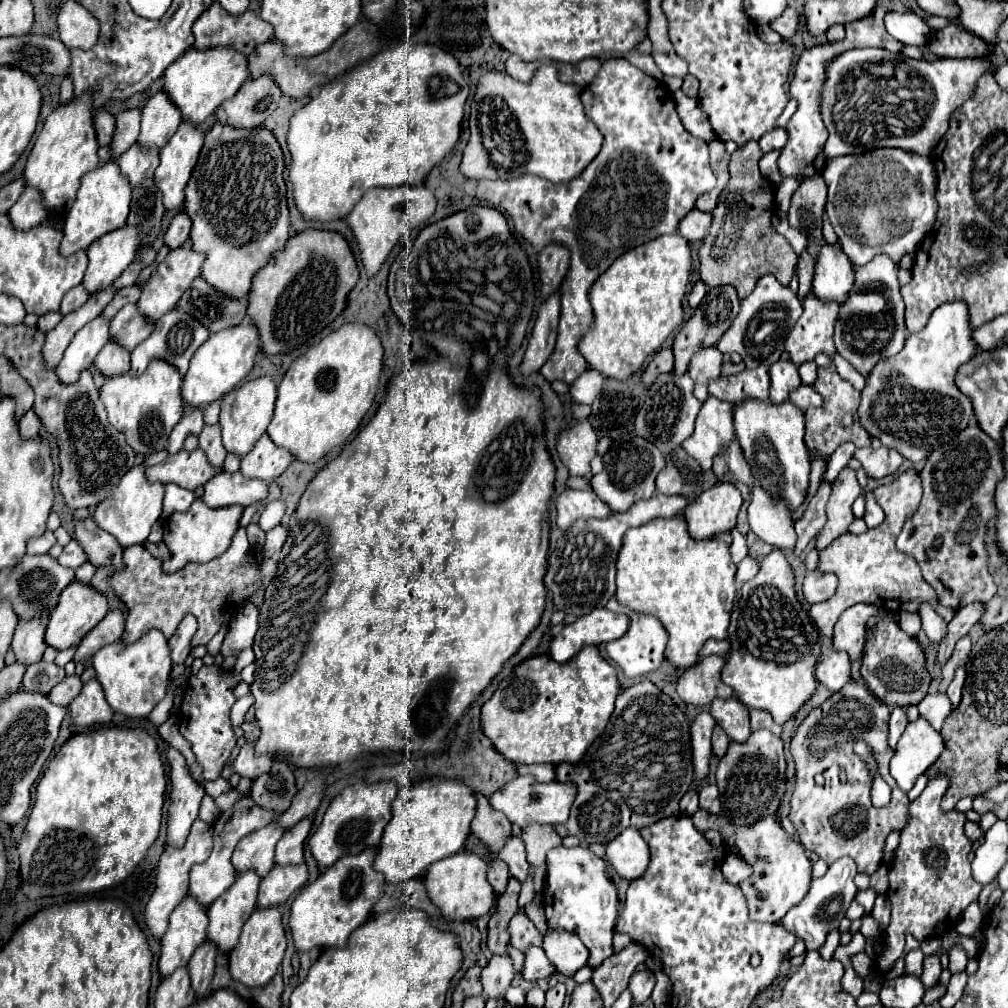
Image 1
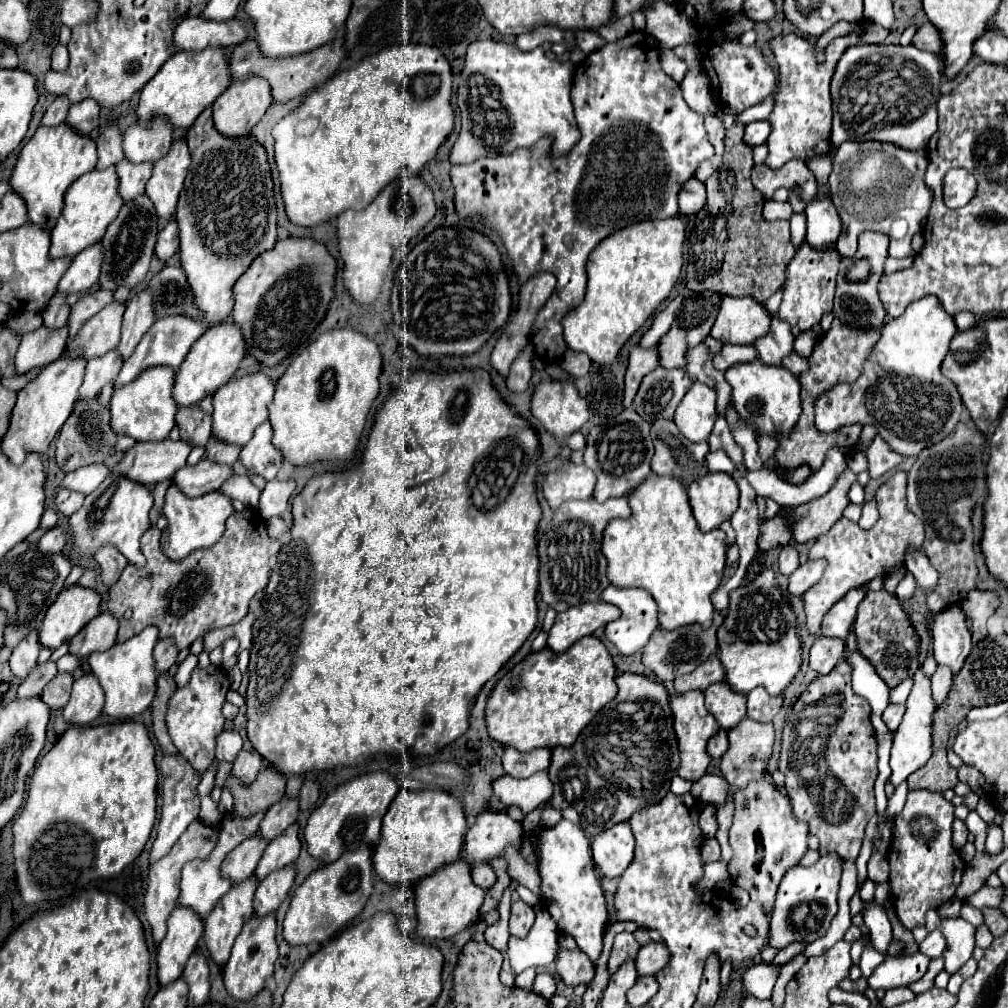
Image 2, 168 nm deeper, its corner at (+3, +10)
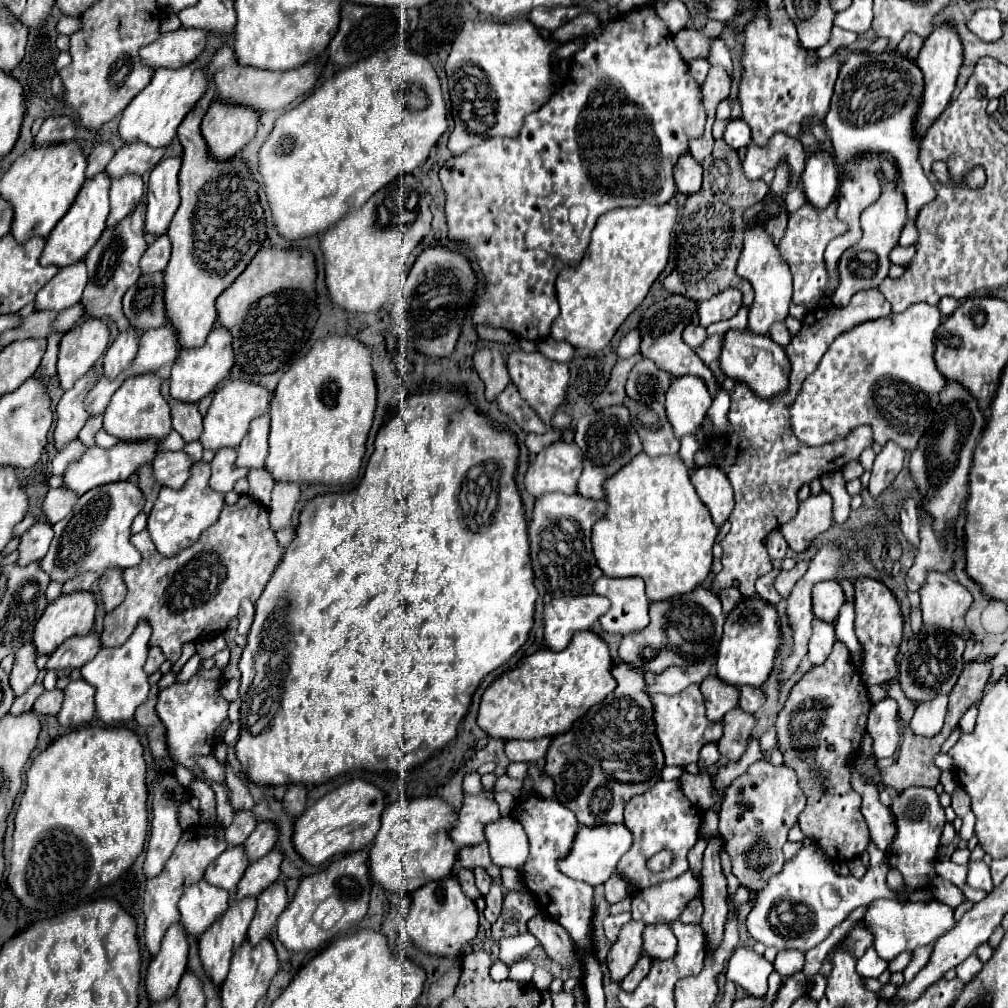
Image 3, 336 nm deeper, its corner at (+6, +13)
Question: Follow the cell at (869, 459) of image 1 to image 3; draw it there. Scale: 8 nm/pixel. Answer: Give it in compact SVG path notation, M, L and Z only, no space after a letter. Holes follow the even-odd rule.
M894 442L884 444L882 452L876 456L874 466L872 466L872 478L868 486L872 496L878 496L884 488L888 488L888 484L902 470L902 460L904 460L904 450L898 448L898 444Z

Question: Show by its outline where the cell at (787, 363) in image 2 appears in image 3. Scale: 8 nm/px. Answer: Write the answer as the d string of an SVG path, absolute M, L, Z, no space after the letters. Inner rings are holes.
M776 324L776 326L770 330L770 338L776 340L778 346L782 346L782 348L786 348L786 344L790 344L790 340L792 340L792 336L788 334L788 330L786 330L784 324Z

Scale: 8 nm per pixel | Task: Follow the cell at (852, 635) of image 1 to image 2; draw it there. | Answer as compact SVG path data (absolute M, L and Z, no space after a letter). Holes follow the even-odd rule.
M853 589L849 593L845 593L845 599L837 601L825 615L823 623L821 623L821 633L827 637L839 637L845 639L851 625L855 623L855 615L857 615L857 607L863 599L861 589Z

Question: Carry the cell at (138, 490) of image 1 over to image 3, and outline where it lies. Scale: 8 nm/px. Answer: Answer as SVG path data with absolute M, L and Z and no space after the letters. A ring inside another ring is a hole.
M130 480L102 484L82 494L78 504L72 508L72 512L64 520L54 524L54 538L50 550L40 560L42 570L48 572L52 580L66 582L72 576L88 570L100 576L108 566L128 568L140 564L142 556L130 544L130 536L132 536L130 526L132 520L142 512L144 502L146 500L140 488Z

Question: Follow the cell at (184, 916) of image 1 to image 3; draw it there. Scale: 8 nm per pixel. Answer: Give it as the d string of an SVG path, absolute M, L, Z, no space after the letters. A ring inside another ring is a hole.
M180 922L172 924L162 940L160 952L152 958L146 976L146 990L152 1002L172 996L178 988L182 972L186 970L188 938Z

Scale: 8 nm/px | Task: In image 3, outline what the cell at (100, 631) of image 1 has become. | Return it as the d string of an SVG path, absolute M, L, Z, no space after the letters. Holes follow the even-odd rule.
M94 630L86 636L72 636L52 652L52 656L46 664L46 670L52 670L52 668L58 668L58 670L80 668L82 664L92 660L92 656L100 648L102 648L100 634L96 634Z

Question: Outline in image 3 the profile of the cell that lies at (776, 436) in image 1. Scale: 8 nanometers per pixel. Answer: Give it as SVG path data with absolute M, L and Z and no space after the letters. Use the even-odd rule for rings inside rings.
M750 330L728 332L724 336L720 366L728 378L732 378L734 382L746 384L760 400L772 400L788 390L790 362L786 352L778 344L774 344L770 336L754 336Z

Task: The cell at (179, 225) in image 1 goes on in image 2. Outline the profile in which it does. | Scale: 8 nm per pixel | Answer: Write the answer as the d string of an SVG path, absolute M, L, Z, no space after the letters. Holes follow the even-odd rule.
M171 219L167 227L159 231L159 237L155 243L155 257L159 261L169 261L177 253L177 247L179 247L179 229L175 219Z

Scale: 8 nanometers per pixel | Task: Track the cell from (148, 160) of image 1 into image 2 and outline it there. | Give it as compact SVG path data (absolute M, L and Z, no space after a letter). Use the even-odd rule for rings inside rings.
M123 159L121 163L115 165L115 169L117 169L117 177L119 177L117 191L119 191L119 195L125 203L129 199L135 199L137 195L145 193L145 183L151 177L153 165L149 165L149 163L129 163L127 159Z

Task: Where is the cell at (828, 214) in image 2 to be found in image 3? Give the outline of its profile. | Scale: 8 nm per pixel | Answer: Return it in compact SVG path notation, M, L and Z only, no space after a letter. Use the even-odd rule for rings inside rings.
M818 152L806 160L802 174L802 190L806 200L816 208L824 210L836 198L838 192L838 170L834 160L826 152Z

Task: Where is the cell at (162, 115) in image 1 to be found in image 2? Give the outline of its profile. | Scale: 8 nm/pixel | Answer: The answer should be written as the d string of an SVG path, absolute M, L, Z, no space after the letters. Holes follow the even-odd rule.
M155 121L153 127L141 127L133 123L123 135L125 157L133 163L155 163L171 147L173 129L163 121Z

